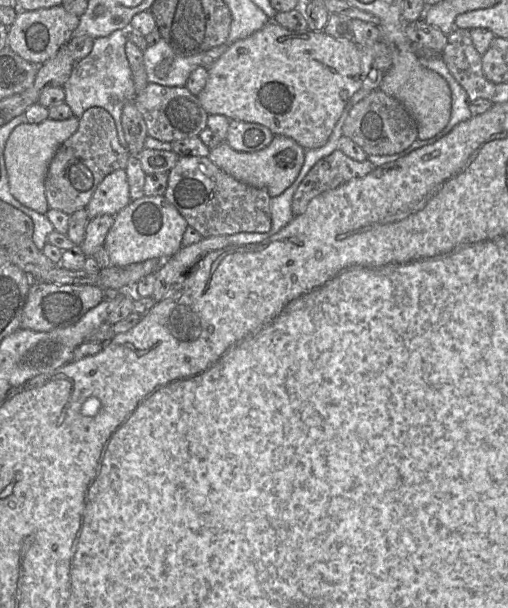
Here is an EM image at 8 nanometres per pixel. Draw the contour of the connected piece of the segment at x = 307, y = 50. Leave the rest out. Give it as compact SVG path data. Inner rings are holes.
M270 20L260 30L228 46L208 68L206 85L197 98L209 115L261 124L274 135L292 138L310 150L326 144L344 108L360 88L360 47L353 40L337 39L324 31L296 33Z

